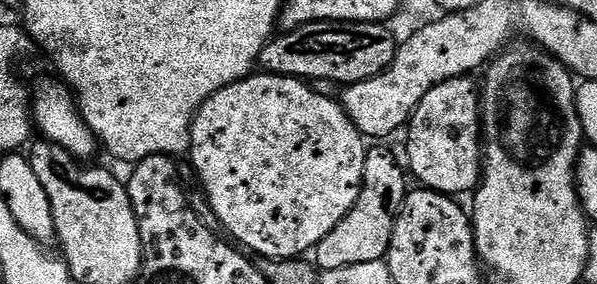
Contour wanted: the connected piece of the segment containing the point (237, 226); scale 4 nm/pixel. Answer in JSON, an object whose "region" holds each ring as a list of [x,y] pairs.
{"region":[[[255,72],[250,78],[242,78],[241,81],[229,84],[213,96],[209,96],[209,100],[205,100],[201,104],[201,108],[195,114],[195,119],[191,122],[189,159],[191,158],[192,164],[195,165],[195,174],[199,177],[204,192],[207,193],[207,202],[211,205],[212,212],[219,217],[220,224],[232,234],[230,237],[240,247],[248,246],[248,248],[243,248],[250,251],[252,255],[277,259],[298,258],[306,255],[306,250],[307,253],[314,251],[315,245],[321,240],[325,240],[325,236],[329,236],[329,232],[333,232],[333,228],[337,228],[337,224],[341,224],[341,220],[345,220],[345,216],[353,208],[353,204],[357,204],[357,196],[363,187],[365,160],[369,149],[363,133],[355,127],[353,120],[343,111],[342,105],[336,99],[334,102],[333,99],[318,94],[311,86],[314,85],[286,74]]]}

